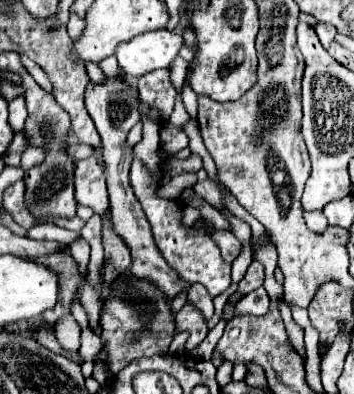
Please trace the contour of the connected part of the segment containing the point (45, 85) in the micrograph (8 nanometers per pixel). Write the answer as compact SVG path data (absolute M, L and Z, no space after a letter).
M24 53L20 54L21 61L29 74L34 78L37 84L45 91L52 93L53 86L48 79L46 73L31 59L27 57Z

